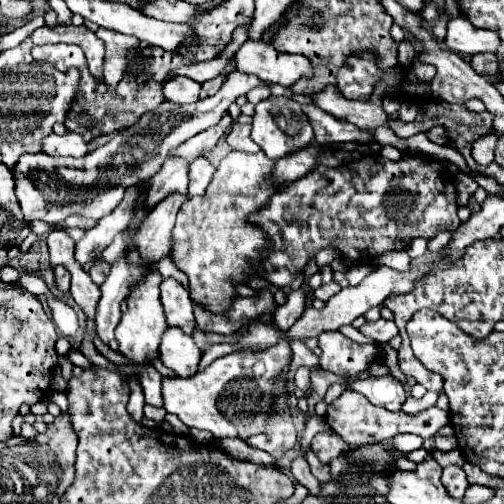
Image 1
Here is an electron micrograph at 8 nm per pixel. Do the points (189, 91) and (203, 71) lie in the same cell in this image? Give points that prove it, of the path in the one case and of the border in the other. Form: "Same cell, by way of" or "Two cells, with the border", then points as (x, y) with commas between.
Two cells, with the border (163, 86), (167, 82), (169, 82), (169, 80), (173, 80), (173, 78), (177, 77), (190, 78), (190, 80), (195, 80), (196, 82), (202, 84)

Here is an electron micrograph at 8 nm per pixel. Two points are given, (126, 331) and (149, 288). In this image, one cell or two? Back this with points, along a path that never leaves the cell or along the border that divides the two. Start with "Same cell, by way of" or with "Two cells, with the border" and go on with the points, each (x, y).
Same cell, by way of (144, 310)

